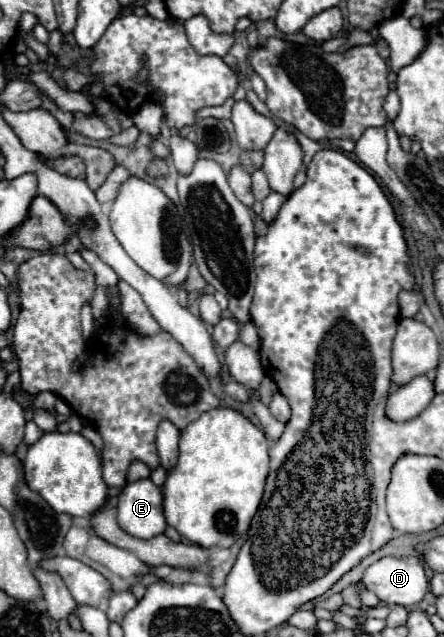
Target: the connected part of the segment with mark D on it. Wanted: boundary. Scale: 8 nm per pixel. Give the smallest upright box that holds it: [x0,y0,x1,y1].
[361,557,427,605]

